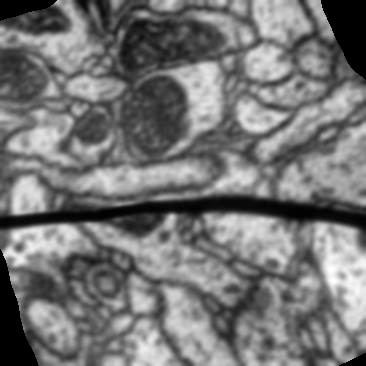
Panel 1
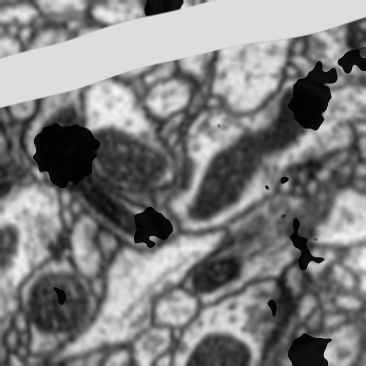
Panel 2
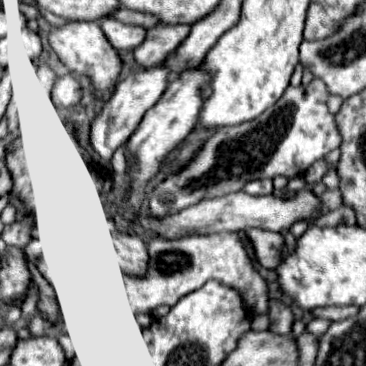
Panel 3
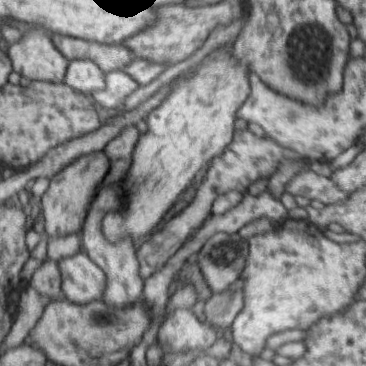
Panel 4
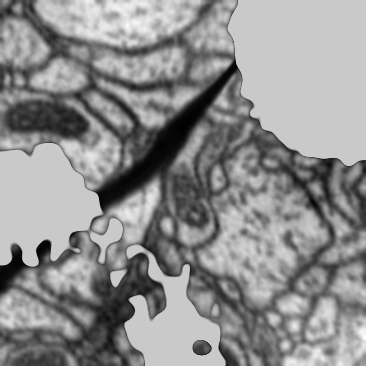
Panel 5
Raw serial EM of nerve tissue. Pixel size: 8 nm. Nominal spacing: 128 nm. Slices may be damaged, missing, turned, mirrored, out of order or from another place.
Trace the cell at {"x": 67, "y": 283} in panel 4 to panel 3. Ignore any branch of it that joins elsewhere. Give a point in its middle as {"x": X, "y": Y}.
{"x": 129, "y": 254}

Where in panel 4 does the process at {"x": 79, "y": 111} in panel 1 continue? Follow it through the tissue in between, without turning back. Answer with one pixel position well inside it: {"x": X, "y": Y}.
{"x": 47, "y": 279}

